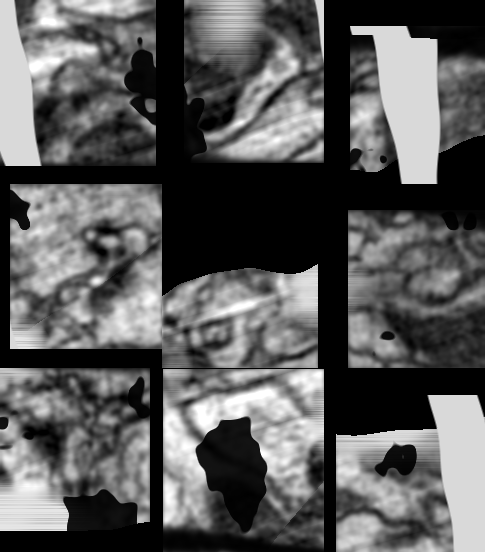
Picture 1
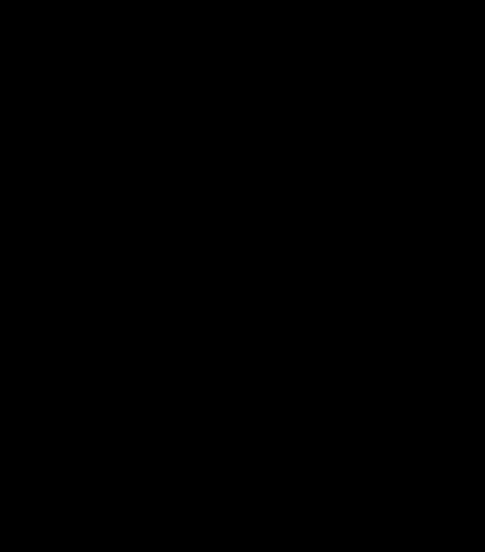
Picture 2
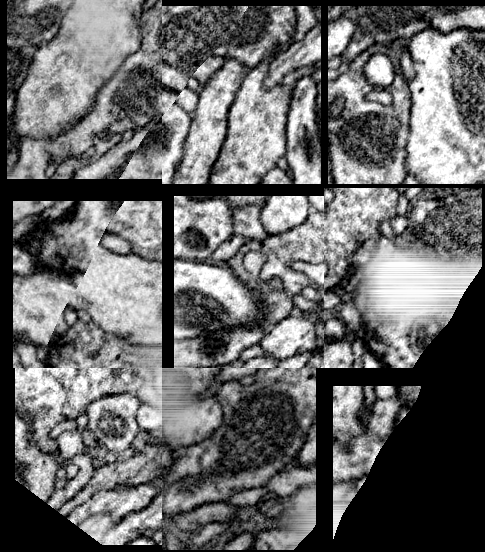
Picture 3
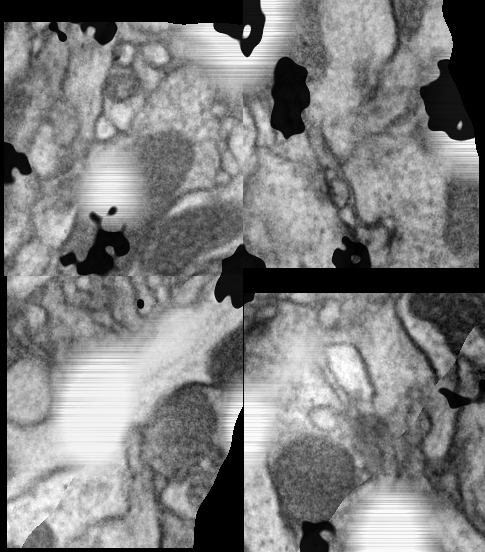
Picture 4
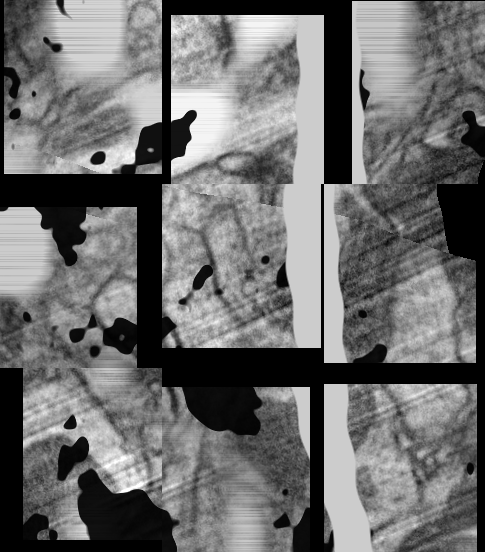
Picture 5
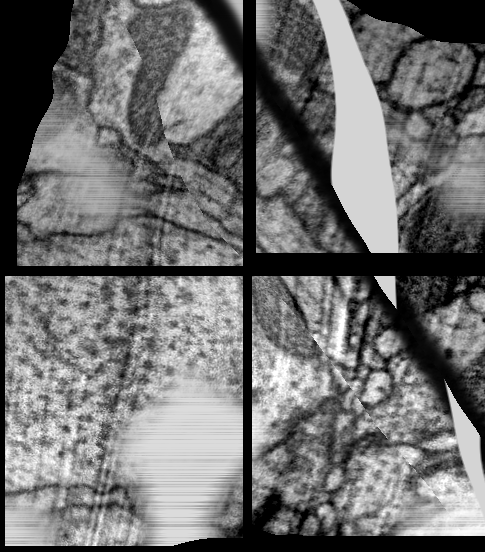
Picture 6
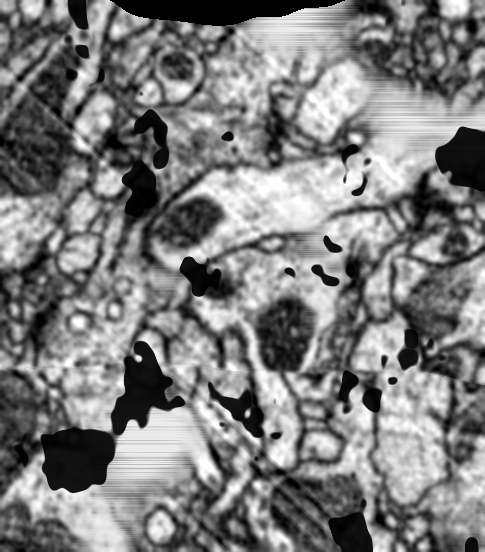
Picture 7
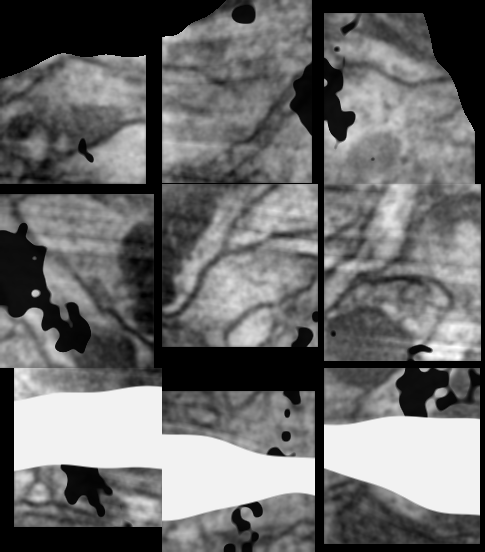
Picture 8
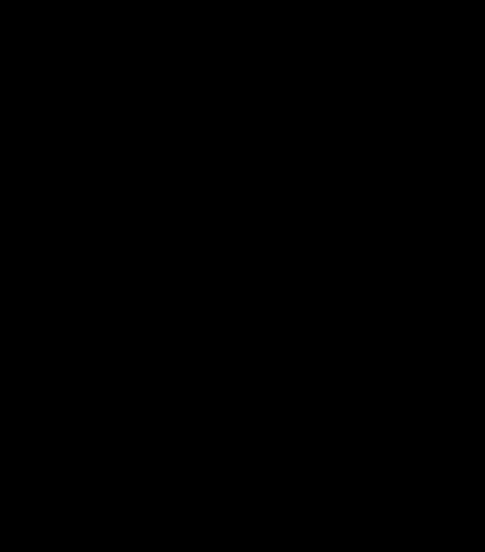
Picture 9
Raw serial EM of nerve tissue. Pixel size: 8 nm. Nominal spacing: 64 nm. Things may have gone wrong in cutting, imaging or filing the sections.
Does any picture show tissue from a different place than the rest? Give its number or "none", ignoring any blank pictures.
6

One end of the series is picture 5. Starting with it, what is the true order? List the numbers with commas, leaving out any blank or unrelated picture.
5, 3, 7, 8, 4, 1

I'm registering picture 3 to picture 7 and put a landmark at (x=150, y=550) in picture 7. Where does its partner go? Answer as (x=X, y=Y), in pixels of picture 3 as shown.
(x=401, y=54)

